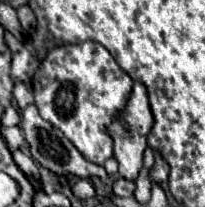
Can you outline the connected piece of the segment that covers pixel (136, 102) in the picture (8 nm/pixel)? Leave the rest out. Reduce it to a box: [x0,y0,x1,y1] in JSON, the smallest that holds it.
[107,82,155,180]

